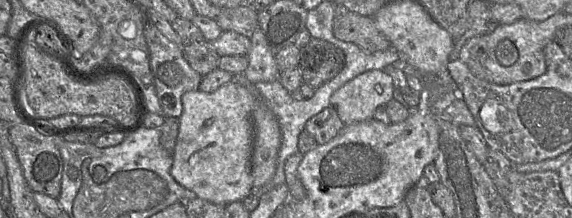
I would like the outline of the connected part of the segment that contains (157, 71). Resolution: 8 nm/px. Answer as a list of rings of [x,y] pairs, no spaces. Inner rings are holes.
[[[147,21],[144,36],[150,55],[150,72],[162,107],[162,115],[179,118],[183,112],[182,95],[188,91],[198,90],[203,77],[189,65],[182,46],[167,39],[152,22]]]

